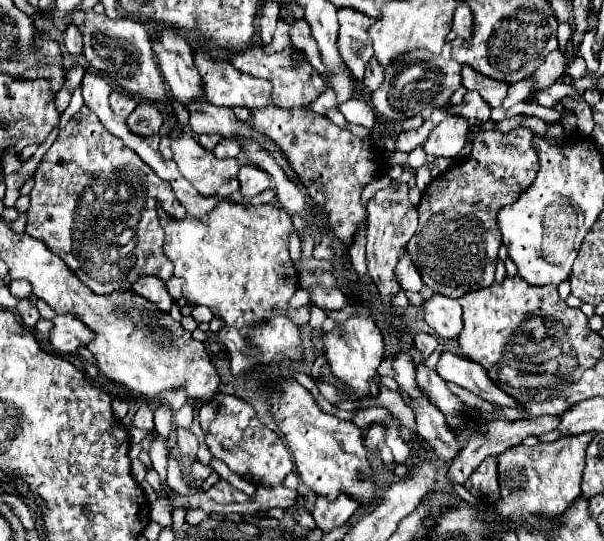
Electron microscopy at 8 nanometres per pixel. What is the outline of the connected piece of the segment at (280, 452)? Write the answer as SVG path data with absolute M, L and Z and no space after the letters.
M216 394L212 400L204 402L198 410L200 426L204 432L204 442L214 458L220 458L228 464L232 472L238 476L252 474L254 484L258 486L278 486L282 484L284 476L292 472L292 456L284 442L274 434L270 428L266 428L258 418L250 404L236 396Z

